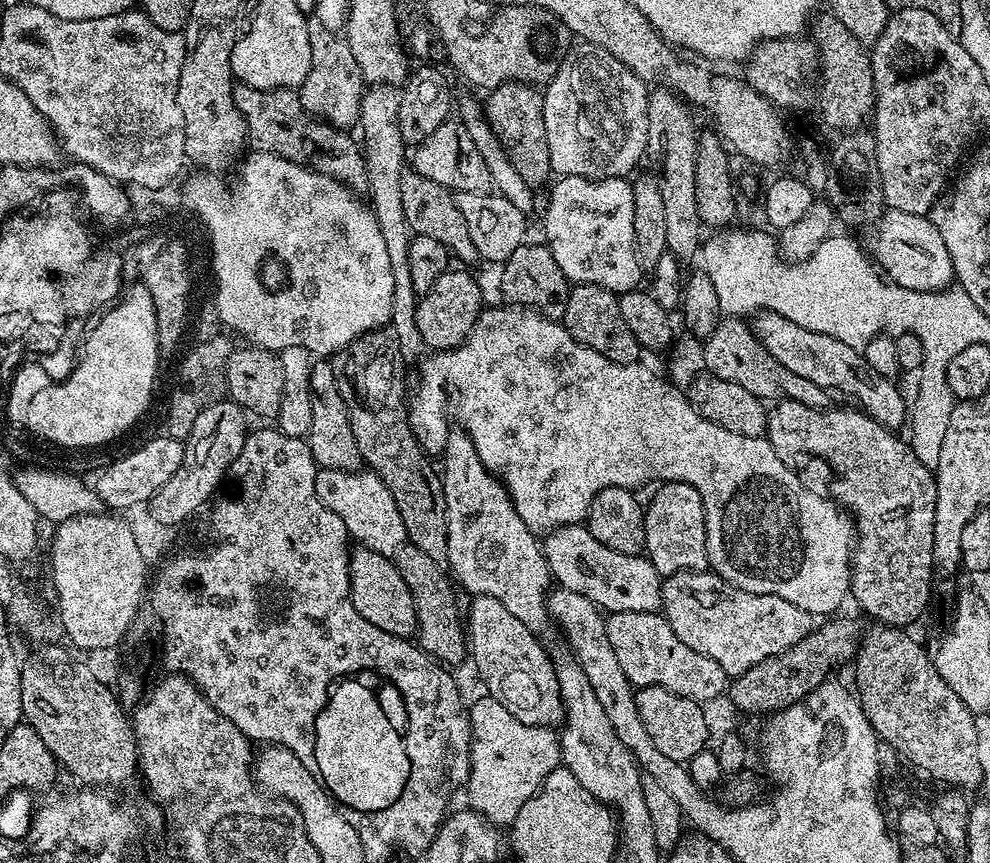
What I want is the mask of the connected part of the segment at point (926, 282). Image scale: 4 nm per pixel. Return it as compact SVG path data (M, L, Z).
M888 208L875 223L874 232L876 237L872 240L871 255L891 283L927 294L939 293L936 292L939 288L953 283L950 250L946 250L946 242L942 242L942 234L938 234L938 230L928 216L906 214L897 208Z

